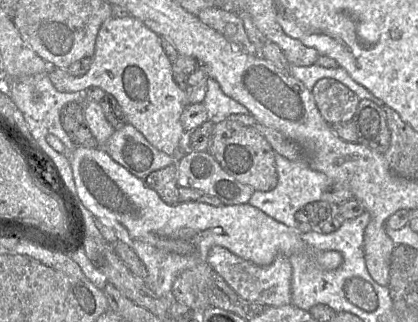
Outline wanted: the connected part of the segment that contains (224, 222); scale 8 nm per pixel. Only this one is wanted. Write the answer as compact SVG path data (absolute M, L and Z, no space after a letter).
M77 146L70 152L74 182L78 196L84 206L104 223L109 223L116 232L118 240L129 245L146 266L148 276L146 282L157 296L170 297L176 277L184 270L207 262L209 250L221 246L233 254L259 266L271 264L278 255L290 257L295 253L307 252L315 263L326 270L338 268L342 262L342 254L338 251L311 251L297 229L292 229L266 215L250 204L222 205L219 207L207 203L188 201L177 205L168 205L159 194L148 187L143 179L133 175L118 164L102 147Z

